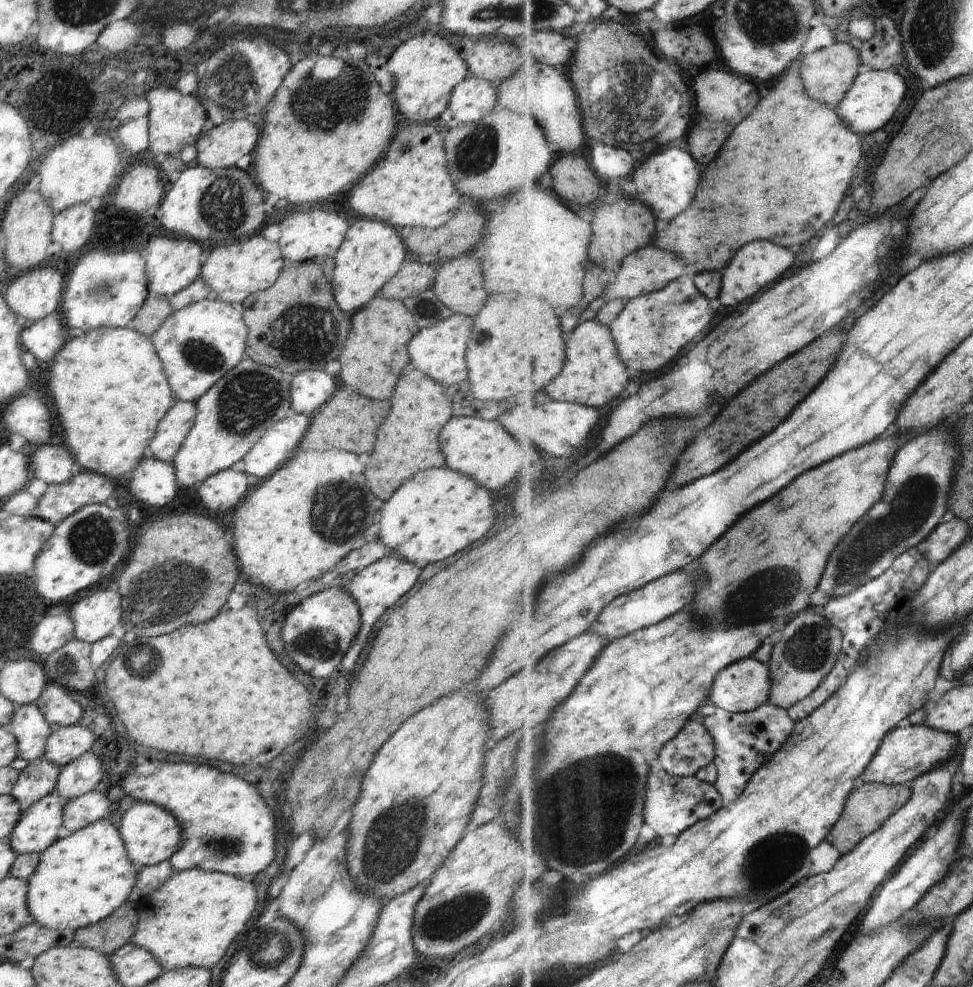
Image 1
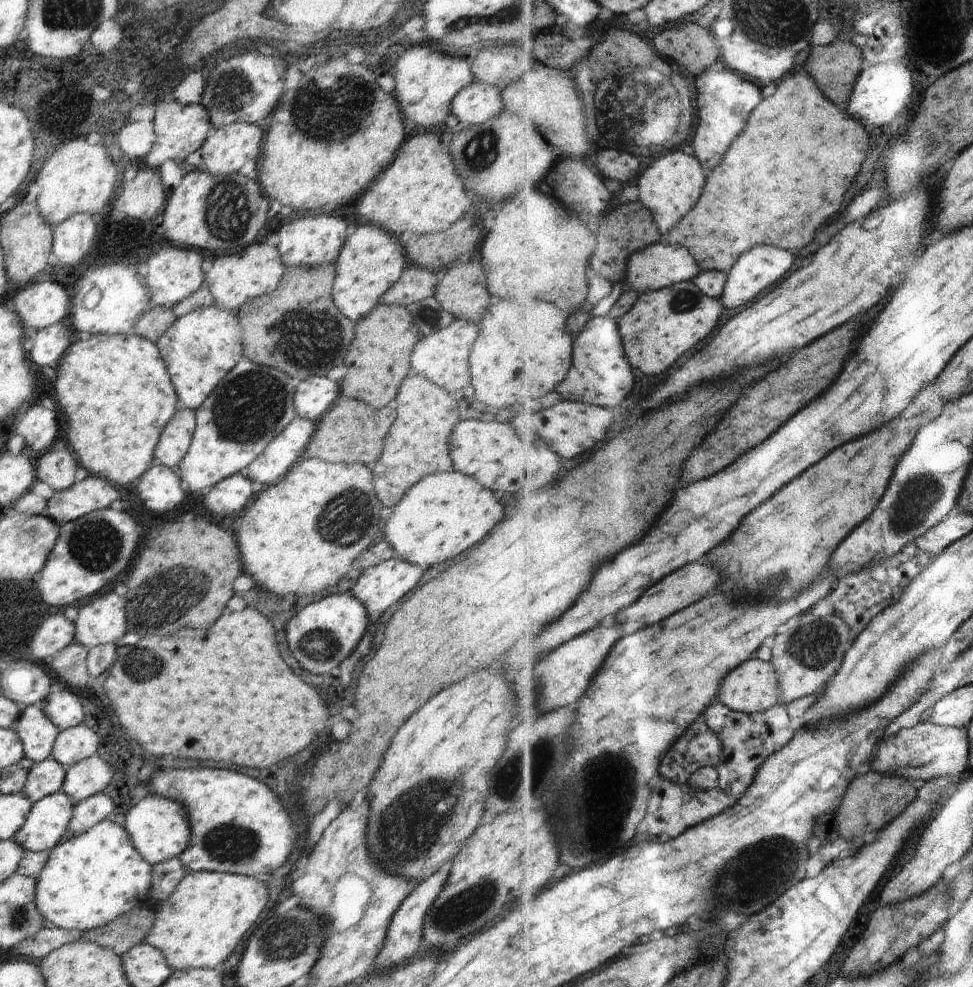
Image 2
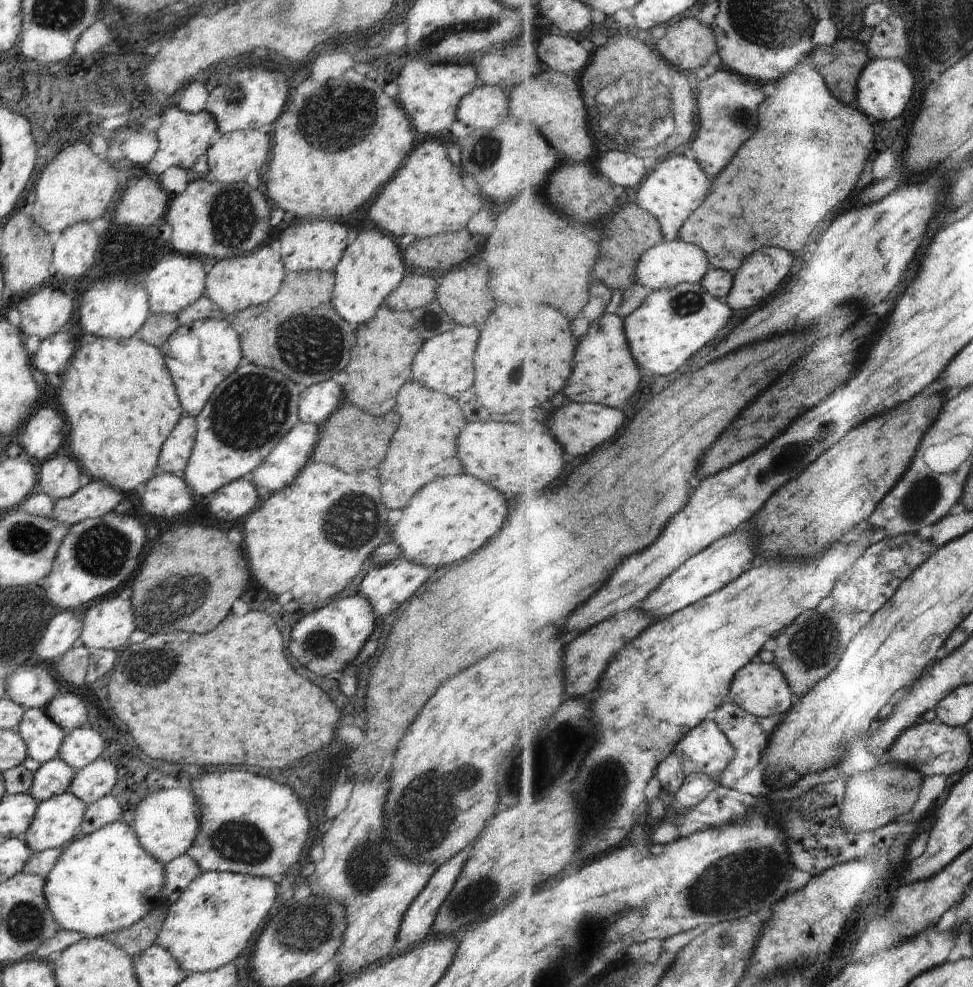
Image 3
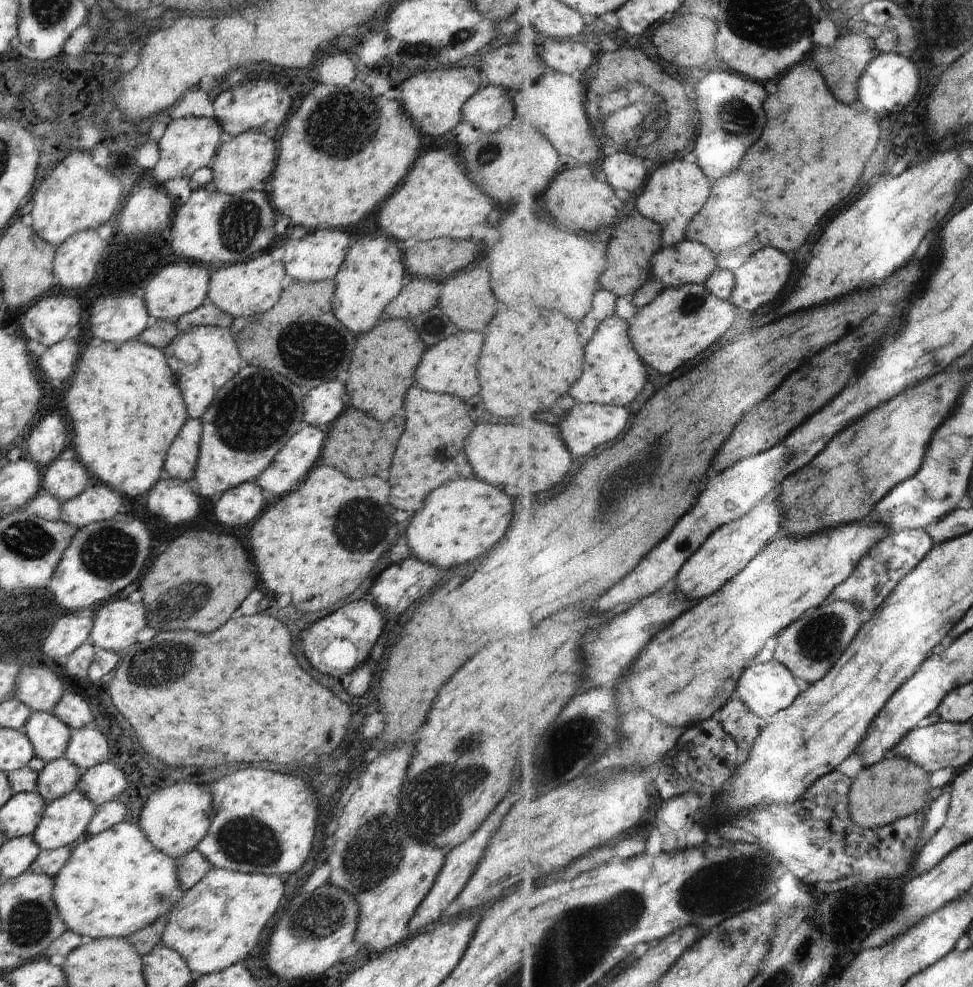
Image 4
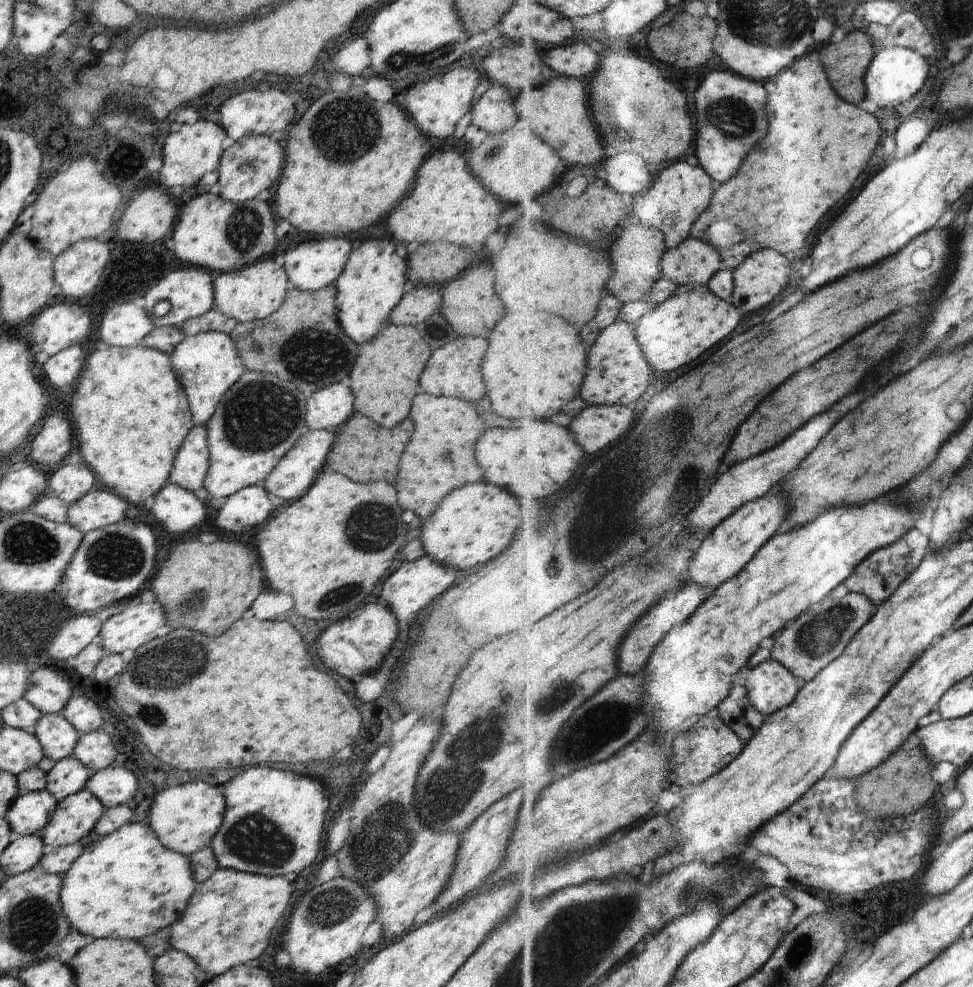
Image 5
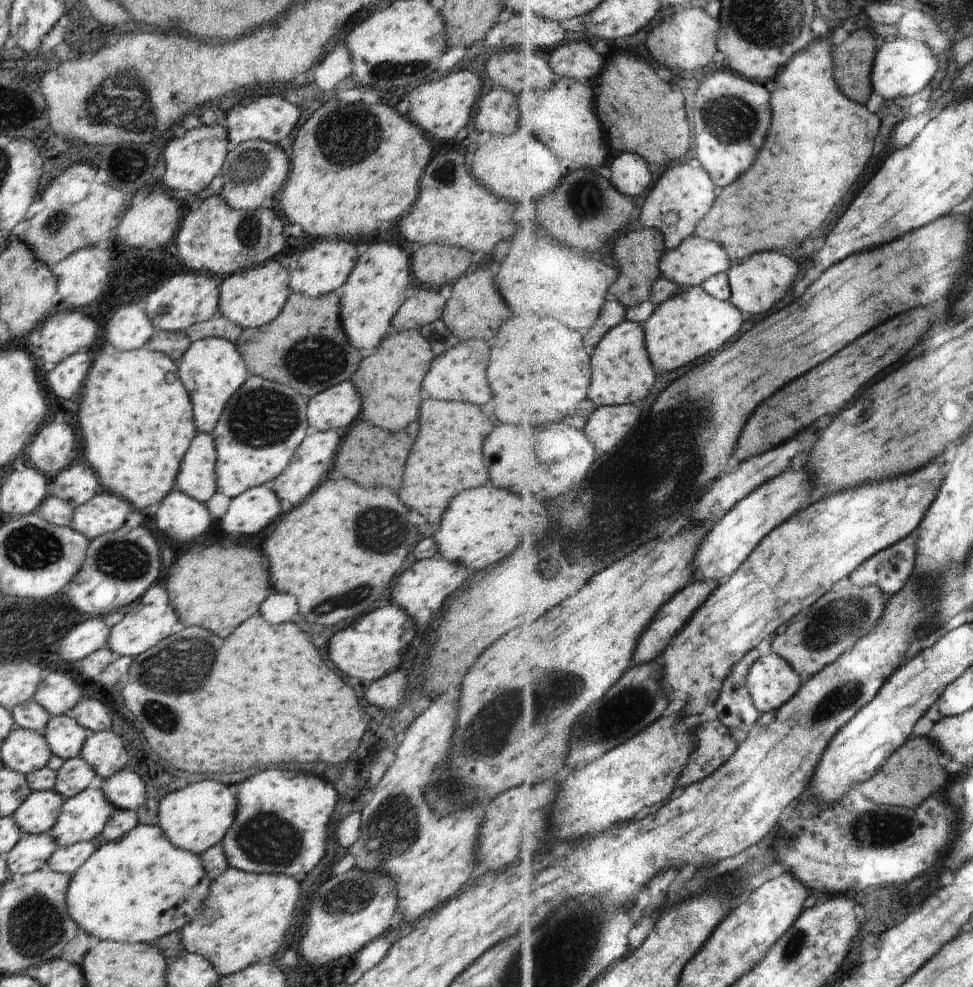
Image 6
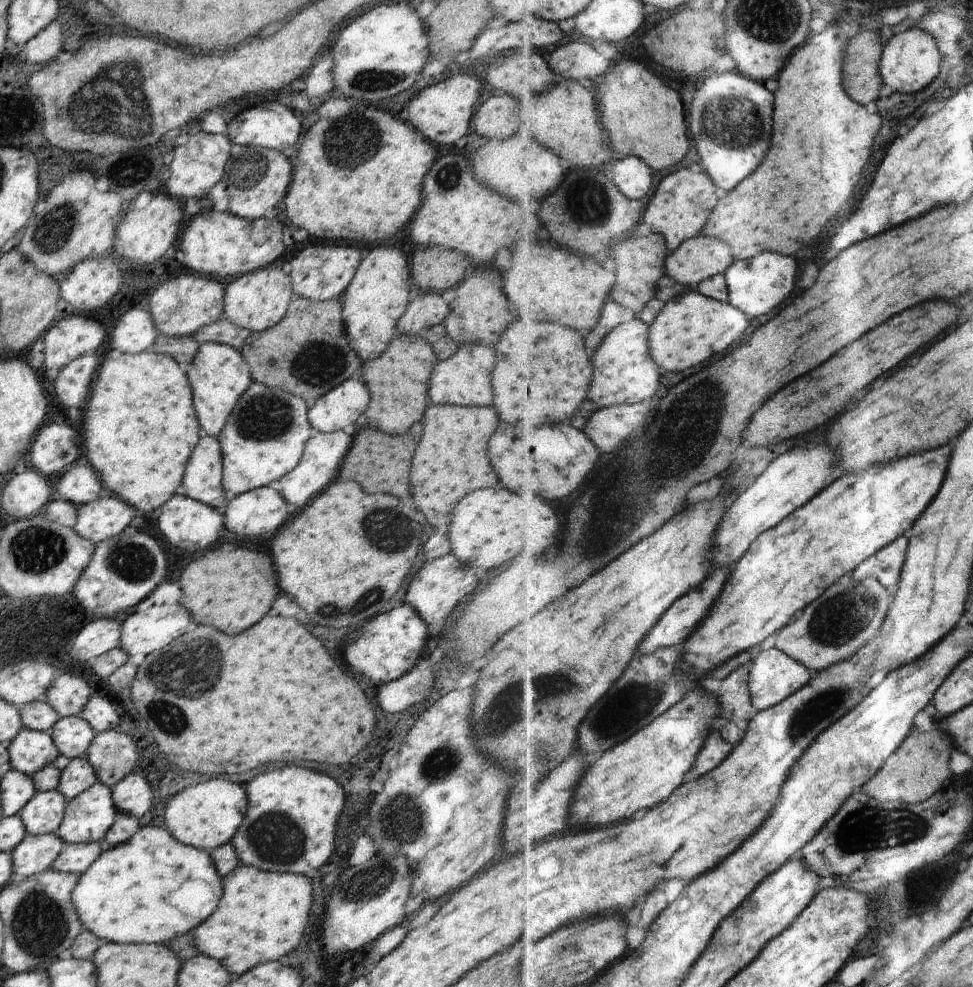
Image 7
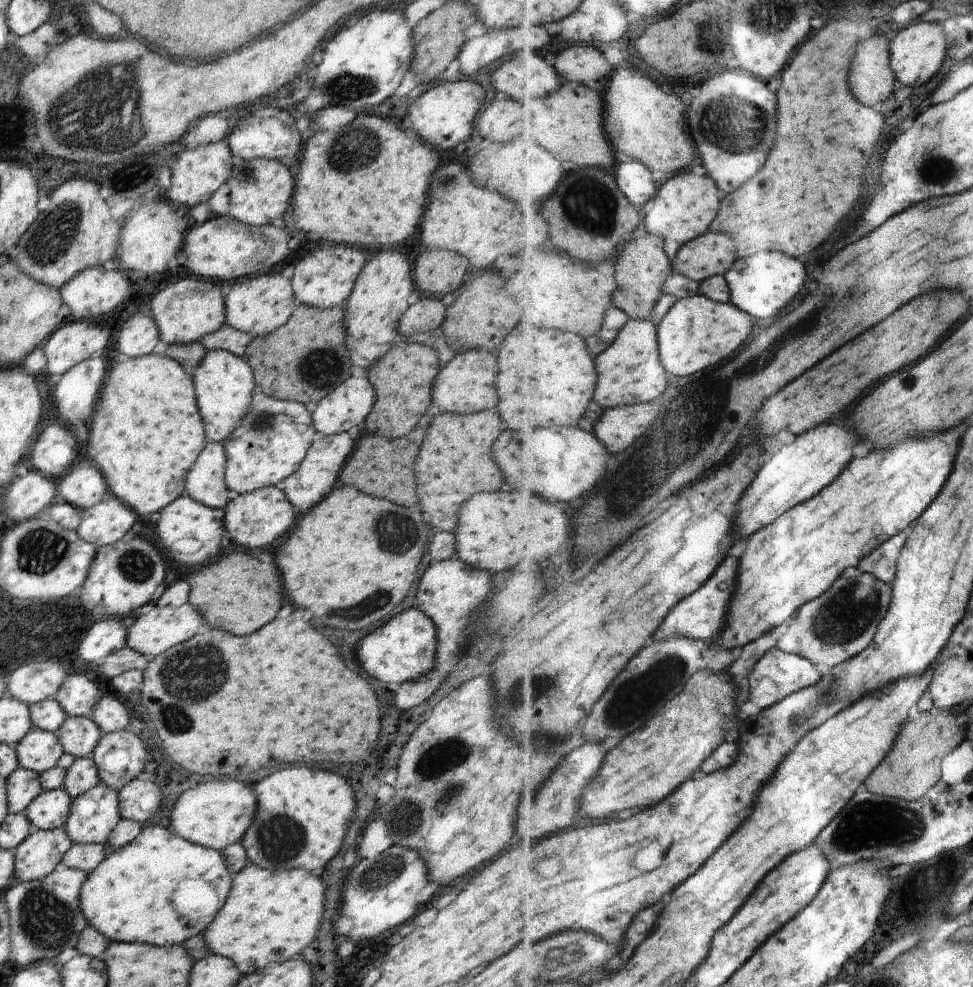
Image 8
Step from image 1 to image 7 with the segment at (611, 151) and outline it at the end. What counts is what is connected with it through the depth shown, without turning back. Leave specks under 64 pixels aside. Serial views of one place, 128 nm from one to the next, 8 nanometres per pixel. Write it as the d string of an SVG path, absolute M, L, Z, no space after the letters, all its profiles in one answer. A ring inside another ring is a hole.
M628 156L614 166L616 184L624 190L624 194L628 194L628 198L646 198L654 186L652 174L650 163L638 156Z

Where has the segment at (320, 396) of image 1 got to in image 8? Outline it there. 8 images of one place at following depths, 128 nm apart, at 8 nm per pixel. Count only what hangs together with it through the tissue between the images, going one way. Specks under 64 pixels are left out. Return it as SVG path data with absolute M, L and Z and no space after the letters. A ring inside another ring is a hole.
M351 375L317 404L312 422L321 436L347 433L365 421L374 403L375 390L368 377Z

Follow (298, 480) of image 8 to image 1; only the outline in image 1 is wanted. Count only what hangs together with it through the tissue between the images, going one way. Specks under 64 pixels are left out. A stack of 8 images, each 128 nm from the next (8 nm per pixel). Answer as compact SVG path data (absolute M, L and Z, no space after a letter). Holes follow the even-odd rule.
M291 413L270 426L264 436L244 456L244 473L254 482L262 481L274 474L288 458L299 449L298 444L310 426L309 415Z

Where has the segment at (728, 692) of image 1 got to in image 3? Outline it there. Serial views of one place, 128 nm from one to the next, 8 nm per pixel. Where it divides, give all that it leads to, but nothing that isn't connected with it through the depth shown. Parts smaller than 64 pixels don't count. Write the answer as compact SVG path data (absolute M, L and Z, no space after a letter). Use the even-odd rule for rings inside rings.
M760 659L750 662L736 676L728 696L728 700L742 706L746 712L759 717L773 717L790 713L798 698L794 694L784 671L777 663L766 663Z

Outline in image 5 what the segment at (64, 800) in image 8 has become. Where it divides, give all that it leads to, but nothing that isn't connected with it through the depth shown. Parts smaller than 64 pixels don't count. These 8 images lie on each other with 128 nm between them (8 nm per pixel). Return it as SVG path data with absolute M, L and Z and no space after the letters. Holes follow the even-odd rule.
M48 790L22 792L10 804L4 820L15 836L36 835L48 824L58 801Z

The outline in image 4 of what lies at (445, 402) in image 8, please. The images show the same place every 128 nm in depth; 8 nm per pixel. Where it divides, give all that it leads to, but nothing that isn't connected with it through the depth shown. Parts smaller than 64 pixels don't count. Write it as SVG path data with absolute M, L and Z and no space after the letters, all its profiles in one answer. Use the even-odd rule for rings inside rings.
M459 331L454 336L440 340L436 346L428 347L416 367L416 385L428 392L457 396L464 401L480 393L479 358L482 352L481 333Z

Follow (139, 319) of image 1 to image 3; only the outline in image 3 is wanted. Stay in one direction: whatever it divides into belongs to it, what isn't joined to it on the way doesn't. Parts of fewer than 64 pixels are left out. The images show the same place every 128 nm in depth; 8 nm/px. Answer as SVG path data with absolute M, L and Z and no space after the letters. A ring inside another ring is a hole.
M151 313L142 328L136 332L135 336L144 342L160 349L164 342L176 332L180 326L177 313L174 314L154 314Z

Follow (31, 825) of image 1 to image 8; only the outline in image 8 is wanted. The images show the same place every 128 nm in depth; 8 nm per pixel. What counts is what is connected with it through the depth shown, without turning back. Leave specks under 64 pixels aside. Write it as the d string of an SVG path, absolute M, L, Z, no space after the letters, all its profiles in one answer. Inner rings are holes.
M100 781L72 801L72 809L62 830L74 843L106 843L120 822L117 790Z

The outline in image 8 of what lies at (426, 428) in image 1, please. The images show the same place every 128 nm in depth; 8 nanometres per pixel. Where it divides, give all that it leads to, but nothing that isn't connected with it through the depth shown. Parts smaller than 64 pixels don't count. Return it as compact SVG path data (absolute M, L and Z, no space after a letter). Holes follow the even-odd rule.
M496 408L470 414L440 414L432 420L415 463L416 492L423 512L430 514L430 527L453 533L458 526L460 506L474 494L498 492L504 478L492 460L494 440L502 434Z

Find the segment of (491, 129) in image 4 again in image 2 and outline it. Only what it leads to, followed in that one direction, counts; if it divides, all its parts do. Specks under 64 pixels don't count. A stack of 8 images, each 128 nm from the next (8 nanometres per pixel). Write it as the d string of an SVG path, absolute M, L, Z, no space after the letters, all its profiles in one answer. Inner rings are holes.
M478 80L462 88L451 102L451 114L471 126L496 118L503 109L501 90Z

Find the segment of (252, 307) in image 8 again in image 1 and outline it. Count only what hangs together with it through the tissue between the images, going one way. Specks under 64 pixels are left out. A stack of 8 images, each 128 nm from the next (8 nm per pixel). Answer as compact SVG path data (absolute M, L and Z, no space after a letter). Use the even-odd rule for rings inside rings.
M252 234L236 244L216 246L202 265L200 278L213 290L214 297L231 305L232 302L244 302L249 294L270 288L286 264L277 242L264 238L262 234Z

